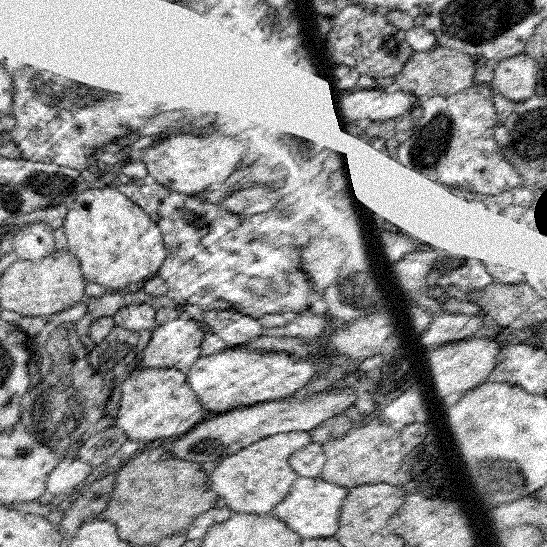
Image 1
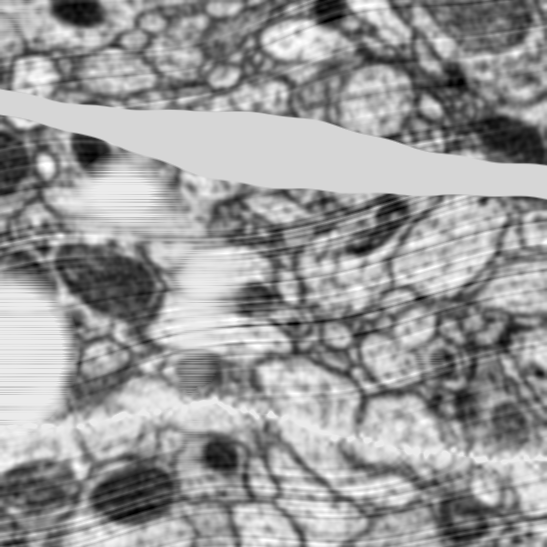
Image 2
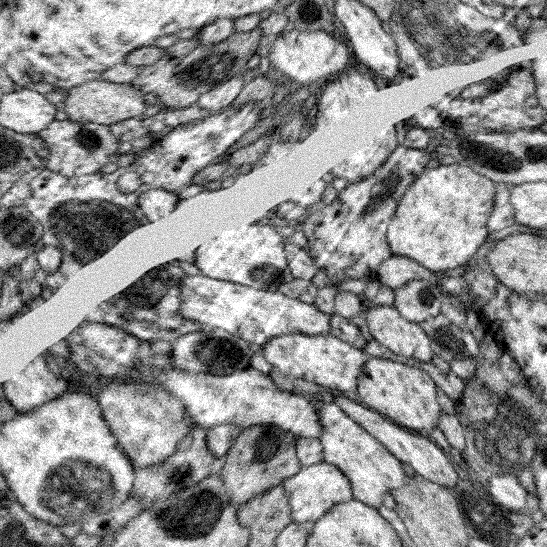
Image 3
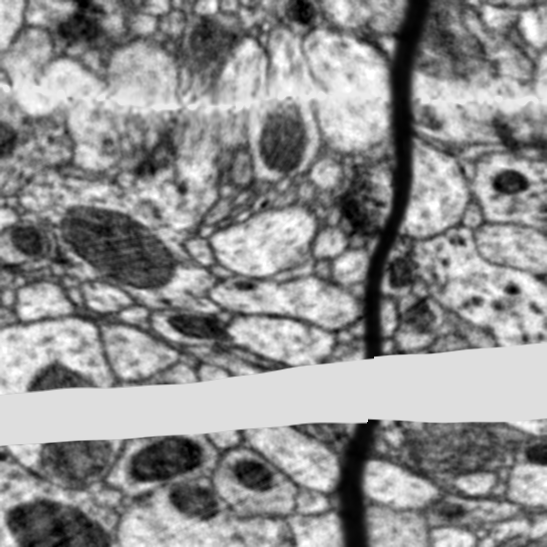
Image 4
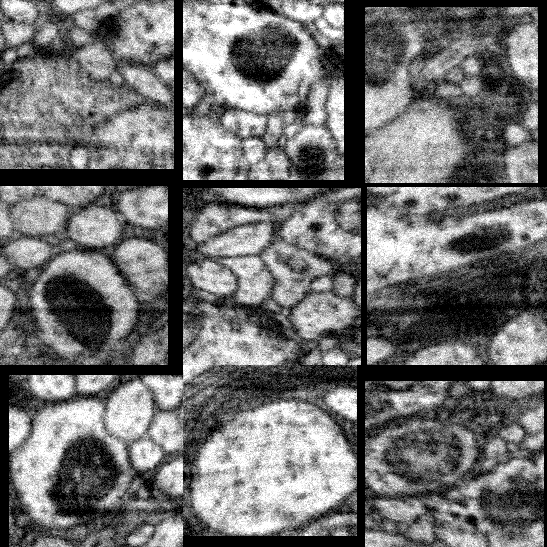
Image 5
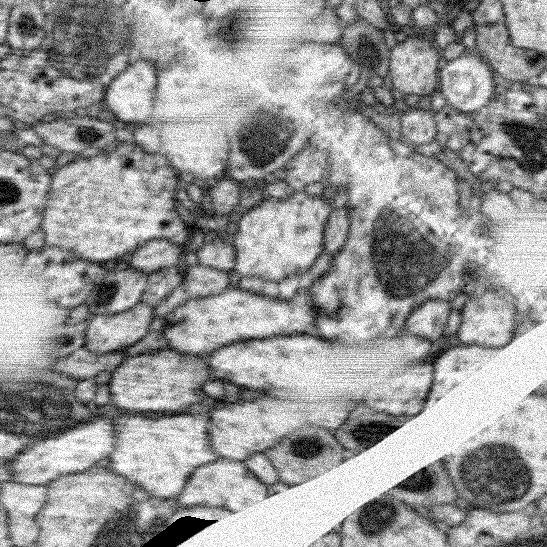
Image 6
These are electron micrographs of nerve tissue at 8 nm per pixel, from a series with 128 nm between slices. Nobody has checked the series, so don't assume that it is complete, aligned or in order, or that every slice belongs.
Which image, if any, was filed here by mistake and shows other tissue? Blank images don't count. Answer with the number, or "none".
5

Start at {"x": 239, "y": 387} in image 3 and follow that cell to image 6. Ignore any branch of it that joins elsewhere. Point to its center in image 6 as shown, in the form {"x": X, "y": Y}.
{"x": 250, "y": 428}

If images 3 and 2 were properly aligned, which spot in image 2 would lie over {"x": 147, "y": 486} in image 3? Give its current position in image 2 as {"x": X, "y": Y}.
{"x": 108, "y": 473}

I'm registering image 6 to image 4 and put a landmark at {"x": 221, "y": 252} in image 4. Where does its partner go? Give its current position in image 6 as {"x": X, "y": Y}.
{"x": 328, "y": 226}

